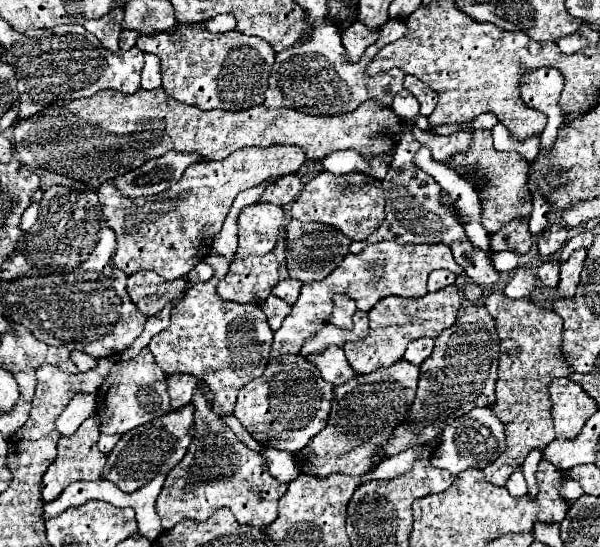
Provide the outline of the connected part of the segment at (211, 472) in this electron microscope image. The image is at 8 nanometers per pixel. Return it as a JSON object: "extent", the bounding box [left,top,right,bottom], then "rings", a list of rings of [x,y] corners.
{"extent":[157,390,287,528],"rings":[[[199,390],[193,394],[195,434],[185,458],[167,474],[157,498],[157,514],[163,528],[173,528],[179,520],[207,520],[215,510],[229,508],[237,522],[267,528],[277,518],[277,500],[287,492],[287,482],[279,482],[267,470],[263,456],[247,448],[231,428],[211,410]]]}

